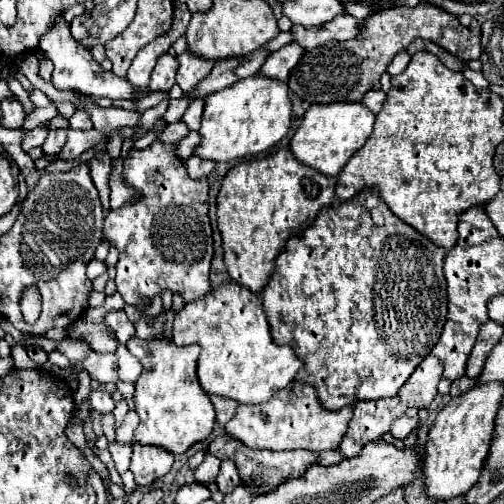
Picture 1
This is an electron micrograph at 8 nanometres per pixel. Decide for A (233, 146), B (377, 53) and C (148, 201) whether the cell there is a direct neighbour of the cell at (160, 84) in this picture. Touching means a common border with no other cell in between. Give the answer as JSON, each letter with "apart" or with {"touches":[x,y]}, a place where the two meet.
{"A":"apart","B":"apart","C":"apart"}

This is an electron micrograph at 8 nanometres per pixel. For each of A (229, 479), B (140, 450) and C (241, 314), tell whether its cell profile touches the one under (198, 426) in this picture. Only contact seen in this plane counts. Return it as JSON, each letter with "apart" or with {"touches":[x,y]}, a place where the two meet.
{"A":"apart","B":{"touches":[147,444]},"C":{"touches":[196,363]}}

